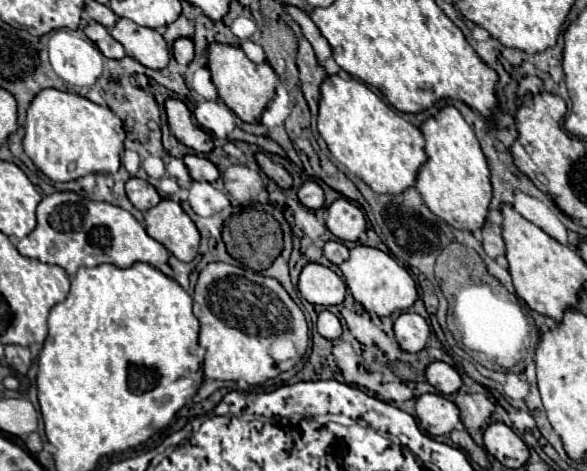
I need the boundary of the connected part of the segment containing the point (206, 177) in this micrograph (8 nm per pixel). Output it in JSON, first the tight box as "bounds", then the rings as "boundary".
{"bounds":[183,155,219,183],"boundary":[[[185,155],[183,157],[193,181],[207,181],[213,183],[219,179],[219,169],[203,155]]]}

